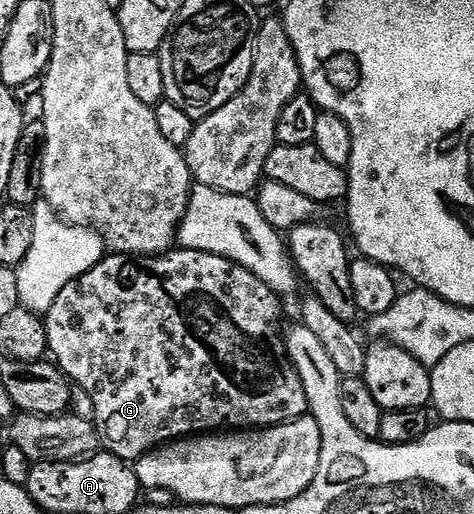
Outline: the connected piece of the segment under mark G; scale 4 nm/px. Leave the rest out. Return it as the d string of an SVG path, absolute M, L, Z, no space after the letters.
M176 247L160 254L159 257L105 255L93 269L86 271L86 275L62 287L58 299L54 299L43 322L48 336L48 353L51 360L59 365L64 376L73 385L80 385L82 391L86 391L86 395L90 395L90 400L94 402L94 424L97 433L100 434L101 446L115 457L135 463L151 449L159 449L170 441L217 431L267 429L269 425L285 425L288 421L297 421L299 417L308 413L306 387L302 387L302 379L288 357L288 346L282 329L280 333L280 316L284 313L280 301L281 294L263 285L246 267L222 255L210 255L206 251Z

